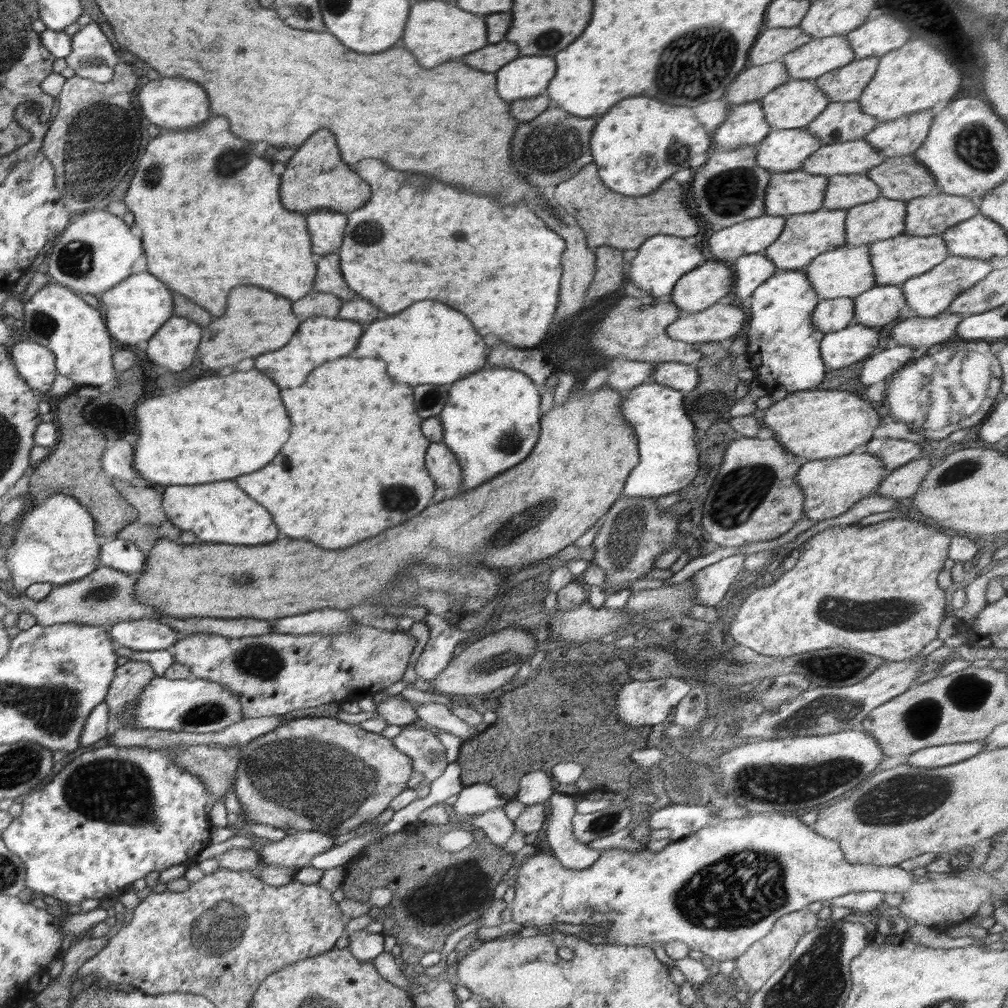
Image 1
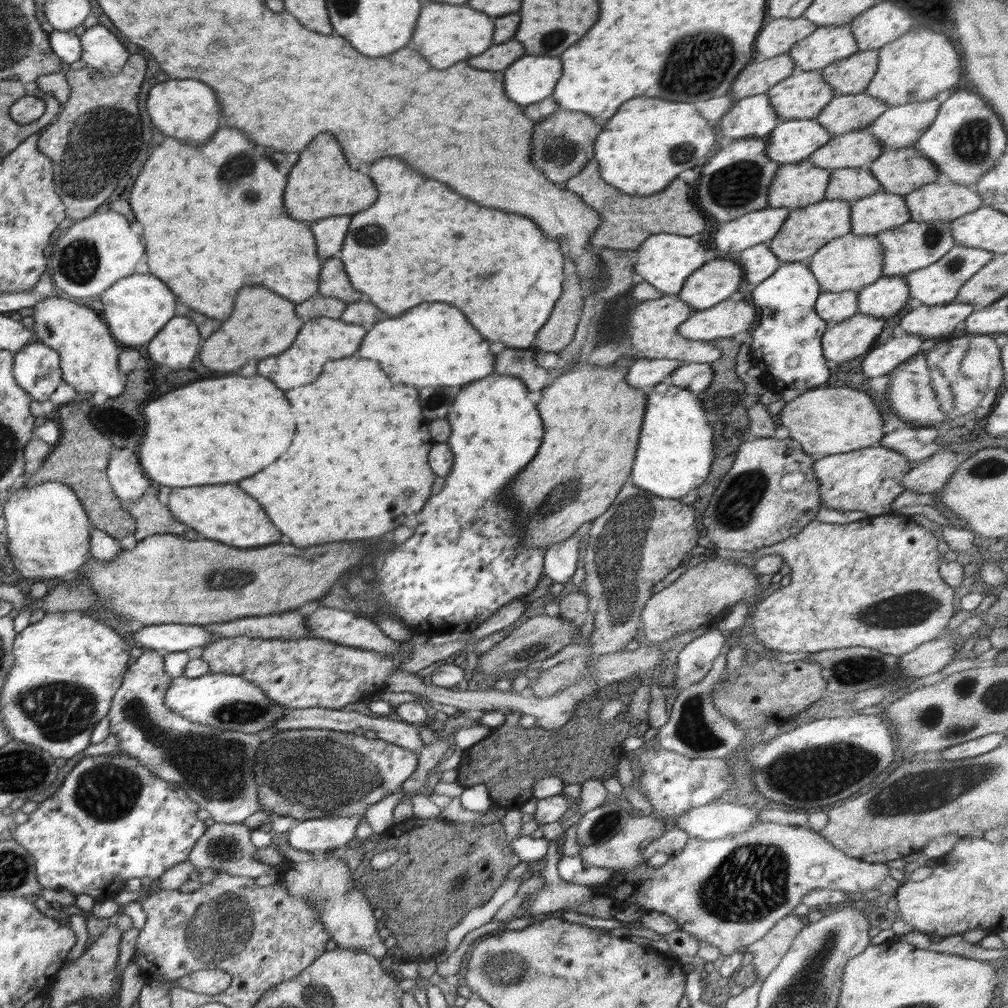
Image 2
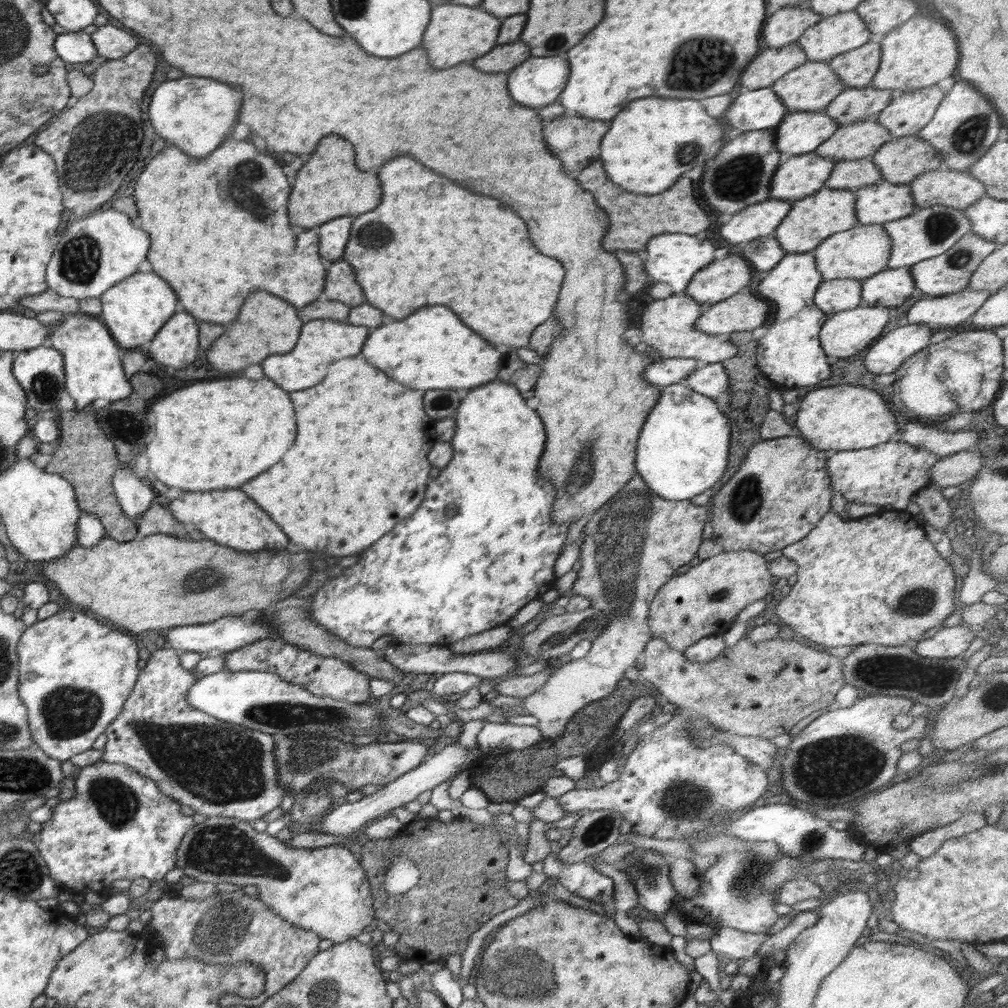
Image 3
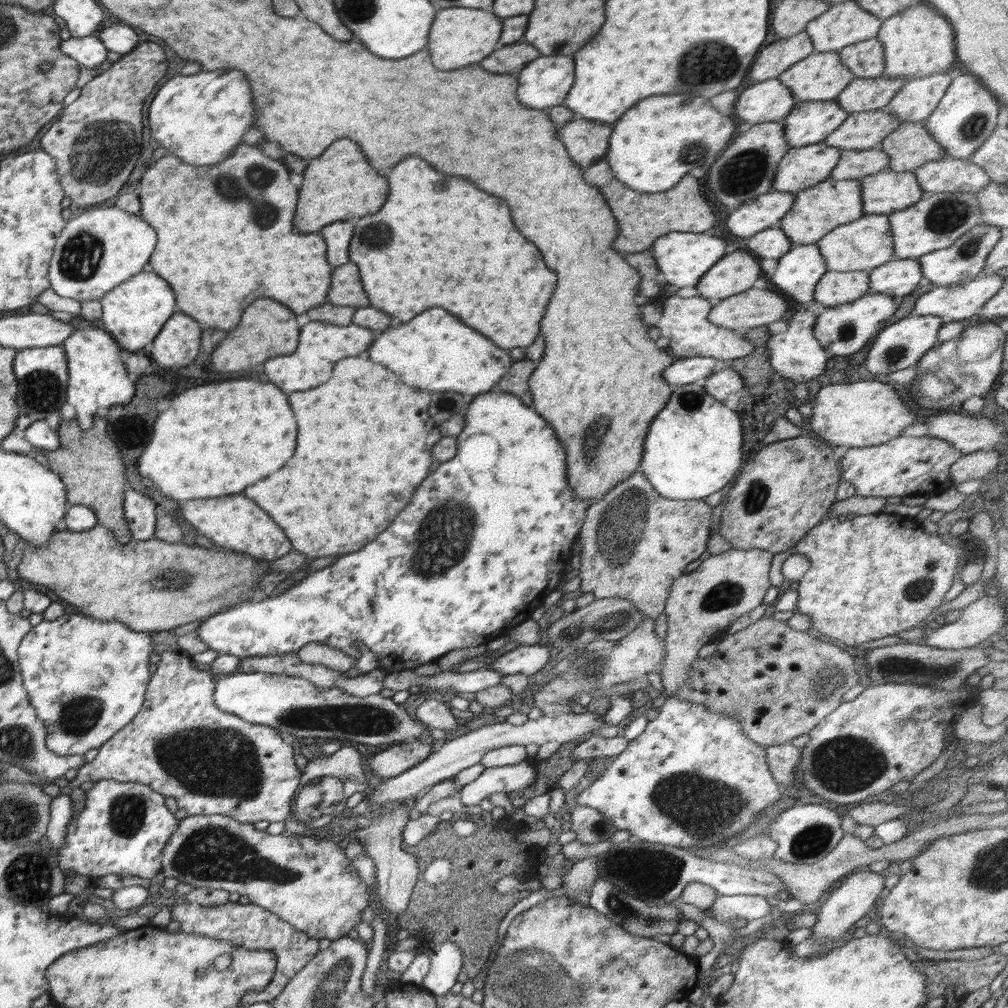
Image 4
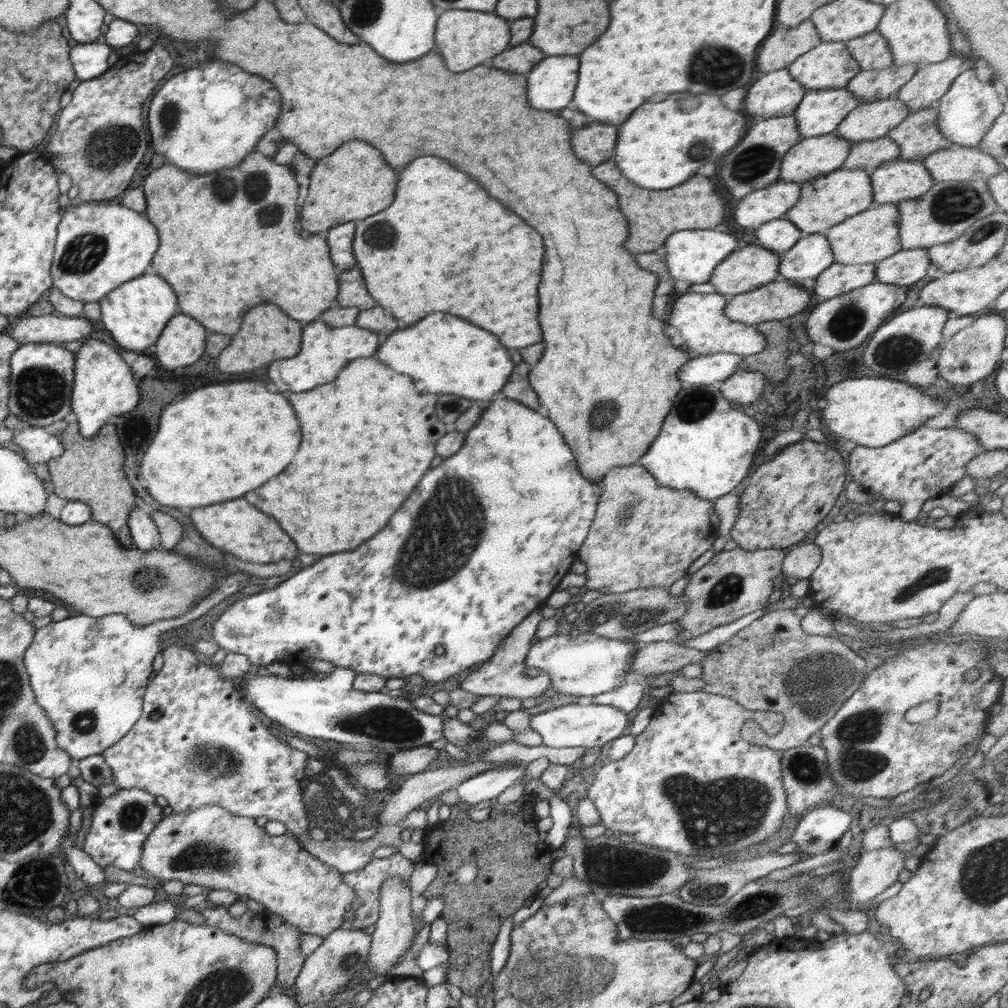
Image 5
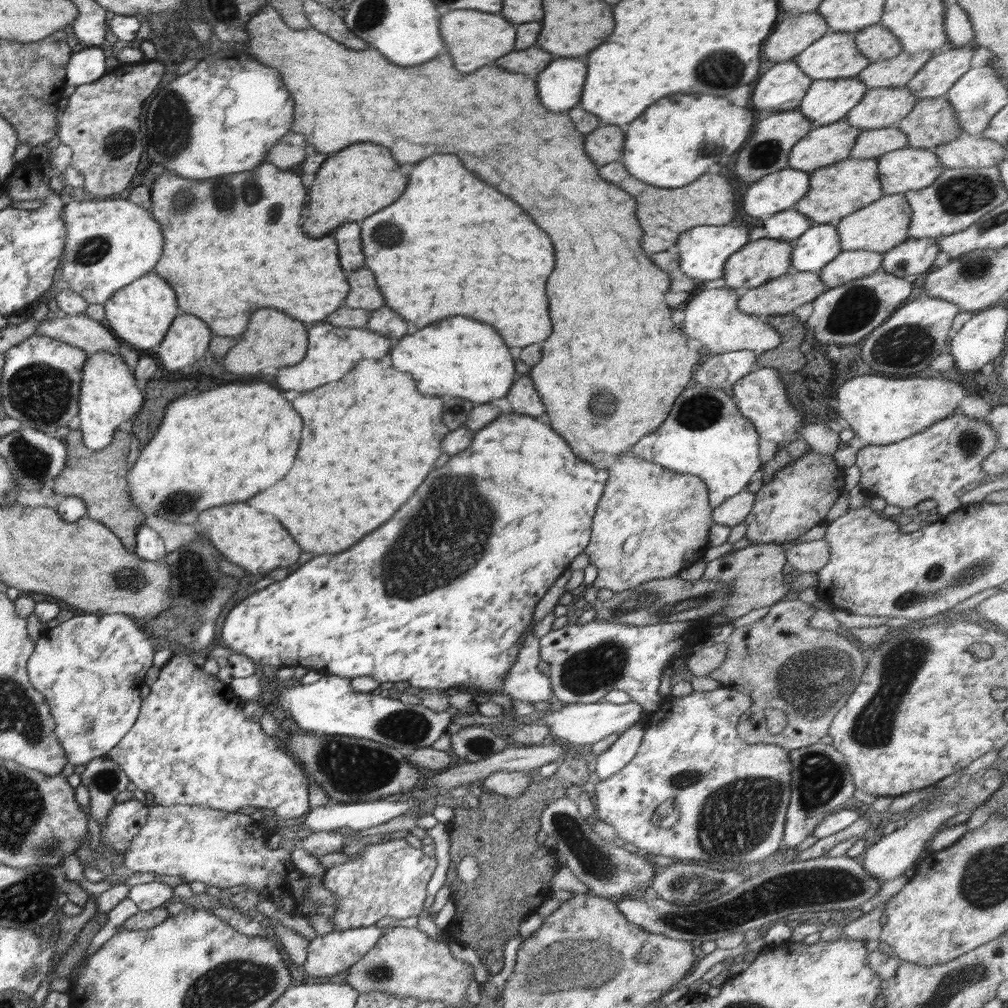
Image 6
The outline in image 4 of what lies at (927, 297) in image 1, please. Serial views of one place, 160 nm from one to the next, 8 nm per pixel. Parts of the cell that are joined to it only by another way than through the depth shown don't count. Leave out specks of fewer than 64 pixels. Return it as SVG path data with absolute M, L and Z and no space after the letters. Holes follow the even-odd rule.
M979 224L965 232L952 246L936 250L920 256L918 262L921 264L921 273L924 278L928 278L934 286L948 286L950 284L966 284L980 275L985 265L986 258L994 245L1005 233L999 226L989 226L989 224Z

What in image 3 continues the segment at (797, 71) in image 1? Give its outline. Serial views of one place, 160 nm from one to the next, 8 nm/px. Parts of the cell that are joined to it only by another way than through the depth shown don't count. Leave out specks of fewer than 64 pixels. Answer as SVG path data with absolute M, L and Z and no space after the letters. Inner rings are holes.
M856 11L839 12L823 17L820 22L807 28L795 42L800 45L808 61L829 61L866 44L870 34Z

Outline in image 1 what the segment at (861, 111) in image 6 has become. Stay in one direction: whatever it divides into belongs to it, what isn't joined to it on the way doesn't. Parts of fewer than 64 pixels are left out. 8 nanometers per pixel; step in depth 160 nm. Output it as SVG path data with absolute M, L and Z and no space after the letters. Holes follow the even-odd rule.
M863 138L823 145L801 166L808 174L831 177L840 174L866 173L887 158Z

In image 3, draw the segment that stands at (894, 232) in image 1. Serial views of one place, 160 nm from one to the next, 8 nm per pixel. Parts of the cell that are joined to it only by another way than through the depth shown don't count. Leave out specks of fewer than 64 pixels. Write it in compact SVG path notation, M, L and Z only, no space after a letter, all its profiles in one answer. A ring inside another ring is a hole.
M880 179L872 186L858 187L855 213L859 224L884 224L906 218L915 209L910 185Z

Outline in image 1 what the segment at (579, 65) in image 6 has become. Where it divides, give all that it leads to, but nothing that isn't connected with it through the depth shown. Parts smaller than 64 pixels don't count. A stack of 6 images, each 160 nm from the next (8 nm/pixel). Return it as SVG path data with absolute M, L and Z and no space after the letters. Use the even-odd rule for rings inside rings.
M522 56L505 64L498 72L498 96L504 100L520 100L542 94L556 72L550 56Z

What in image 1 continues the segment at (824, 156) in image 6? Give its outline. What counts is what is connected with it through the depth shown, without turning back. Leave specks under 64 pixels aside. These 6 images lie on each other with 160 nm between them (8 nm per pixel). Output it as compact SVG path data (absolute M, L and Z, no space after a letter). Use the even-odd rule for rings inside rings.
M801 169L774 172L765 195L765 214L789 217L823 208L827 176L808 174Z

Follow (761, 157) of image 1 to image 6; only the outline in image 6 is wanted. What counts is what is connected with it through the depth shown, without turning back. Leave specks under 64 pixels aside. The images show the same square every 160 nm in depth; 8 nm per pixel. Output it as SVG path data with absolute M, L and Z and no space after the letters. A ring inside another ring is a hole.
M857 76L815 80L798 109L814 127L832 124L844 119L868 89Z

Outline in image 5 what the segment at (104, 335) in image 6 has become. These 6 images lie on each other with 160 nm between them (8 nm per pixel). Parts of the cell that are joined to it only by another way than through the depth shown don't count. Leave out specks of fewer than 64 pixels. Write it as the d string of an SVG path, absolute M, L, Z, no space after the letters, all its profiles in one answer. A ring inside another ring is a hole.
M82 316L20 317L12 320L3 332L8 333L20 345L29 343L70 344L77 346L88 339L92 332L91 321Z

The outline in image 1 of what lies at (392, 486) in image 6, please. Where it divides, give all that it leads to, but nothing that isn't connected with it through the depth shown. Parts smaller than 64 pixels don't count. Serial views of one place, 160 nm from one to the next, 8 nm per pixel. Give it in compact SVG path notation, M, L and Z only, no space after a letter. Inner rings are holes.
M342 356L338 360L330 360L326 364L322 364L320 368L316 368L302 386L298 388L288 388L282 392L282 402L290 414L292 420L292 434L290 440L284 444L284 448L280 450L280 454L272 460L272 464L260 468L258 472L246 474L246 476L238 476L236 482L238 486L250 496L254 498L258 504L262 504L274 518L278 530L280 530L280 538L282 536L290 536L290 538L304 538L310 542L320 544L322 548L330 548L330 550L338 550L338 548L346 548L346 546L354 546L362 540L368 540L392 526L404 524L404 520L411 519L419 515L430 503L436 488L434 478L432 478L425 467L424 456L426 456L426 448L430 446L430 440L426 440L420 432L420 424L422 418L416 416L414 412L414 400L412 400L412 388L408 384L400 384L394 382L392 378L386 376L386 364L382 360L374 360L374 358L350 358L350 356Z

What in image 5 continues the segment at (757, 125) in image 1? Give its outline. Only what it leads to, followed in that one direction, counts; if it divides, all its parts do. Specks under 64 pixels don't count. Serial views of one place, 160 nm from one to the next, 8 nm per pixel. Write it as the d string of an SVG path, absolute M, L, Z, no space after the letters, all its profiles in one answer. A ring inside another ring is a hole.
M781 68L760 78L748 88L741 111L756 118L792 115L807 89L794 80L787 68Z

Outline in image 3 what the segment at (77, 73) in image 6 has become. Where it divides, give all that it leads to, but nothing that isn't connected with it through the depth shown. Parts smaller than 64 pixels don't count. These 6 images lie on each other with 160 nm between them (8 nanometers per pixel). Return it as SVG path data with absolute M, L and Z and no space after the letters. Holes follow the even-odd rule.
M66 31L60 34L56 39L55 47L60 58L67 60L70 64L90 63L97 56L91 34L84 32Z

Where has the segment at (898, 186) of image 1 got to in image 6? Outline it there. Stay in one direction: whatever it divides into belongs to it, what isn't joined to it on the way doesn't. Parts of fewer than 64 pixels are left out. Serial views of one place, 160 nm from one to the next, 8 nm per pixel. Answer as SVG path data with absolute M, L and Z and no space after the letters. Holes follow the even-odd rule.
M945 95L918 100L896 127L908 136L910 147L930 150L952 142L962 134Z

